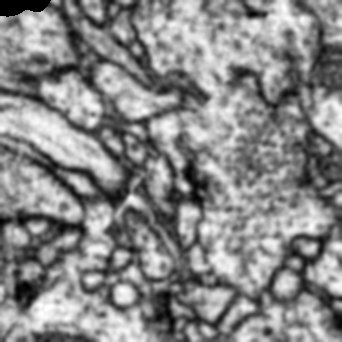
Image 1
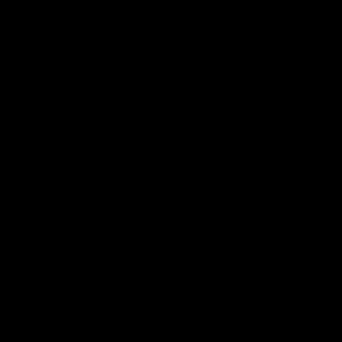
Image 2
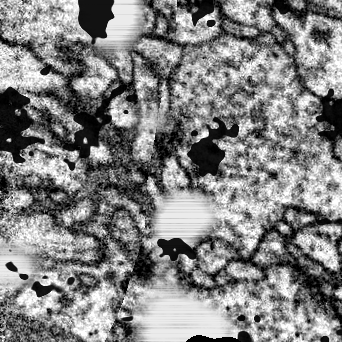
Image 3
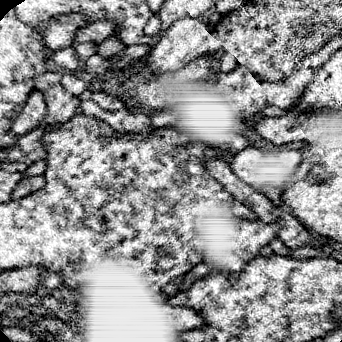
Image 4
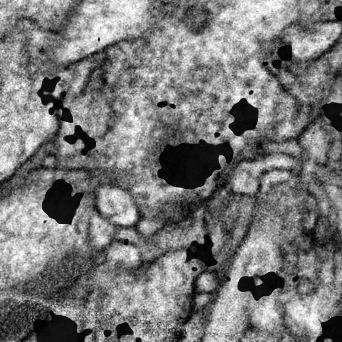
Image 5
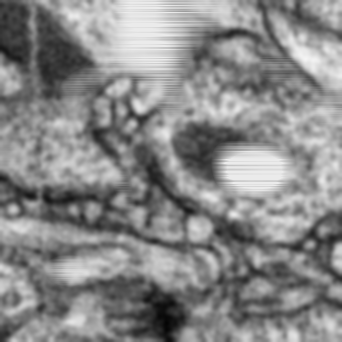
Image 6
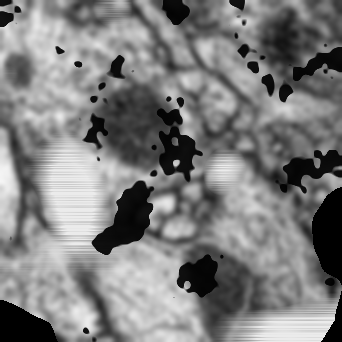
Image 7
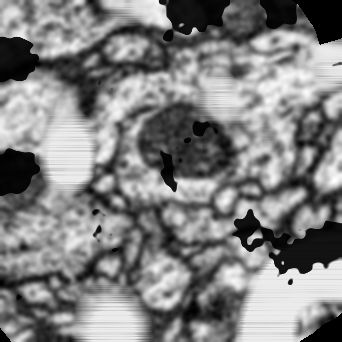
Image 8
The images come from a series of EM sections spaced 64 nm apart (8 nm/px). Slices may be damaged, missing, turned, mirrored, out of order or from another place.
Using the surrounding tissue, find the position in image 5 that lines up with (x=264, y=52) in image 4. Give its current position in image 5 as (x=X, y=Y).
(x=137, y=303)

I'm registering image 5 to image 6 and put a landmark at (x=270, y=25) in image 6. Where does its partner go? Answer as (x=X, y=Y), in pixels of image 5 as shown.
(x=54, y=67)

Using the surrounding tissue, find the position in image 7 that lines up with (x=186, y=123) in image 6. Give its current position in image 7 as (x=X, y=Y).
(x=140, y=167)

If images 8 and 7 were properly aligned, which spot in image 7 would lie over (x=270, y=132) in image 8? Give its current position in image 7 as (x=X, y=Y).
(x=108, y=48)

